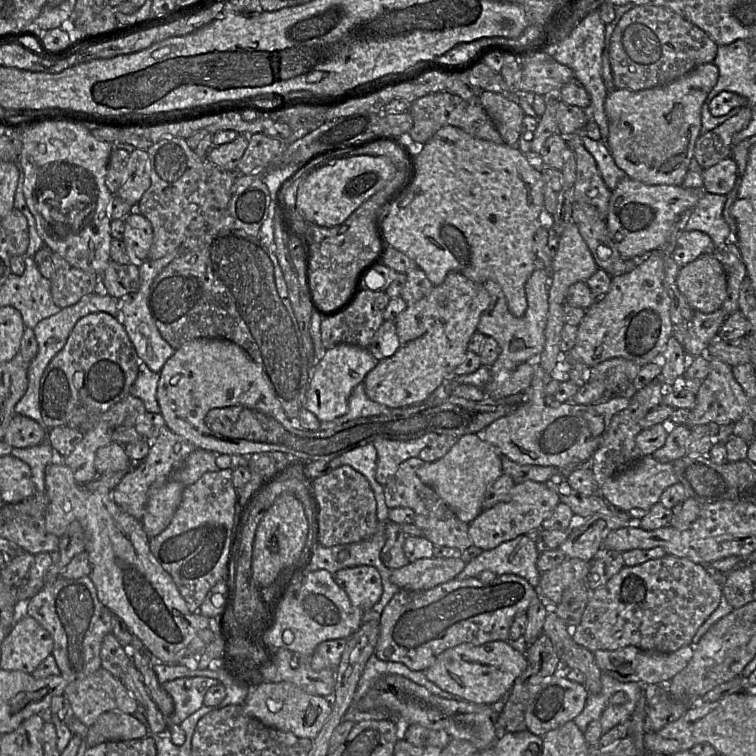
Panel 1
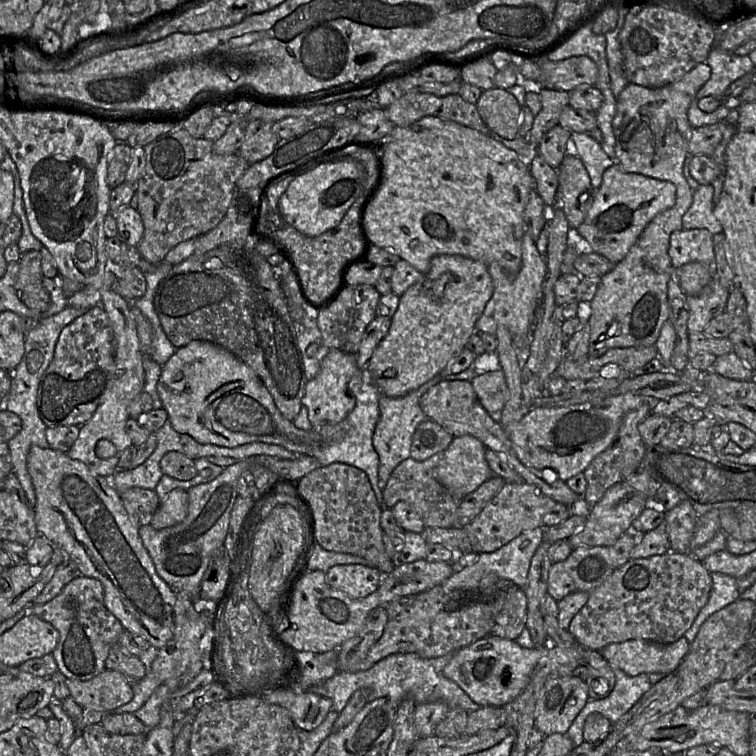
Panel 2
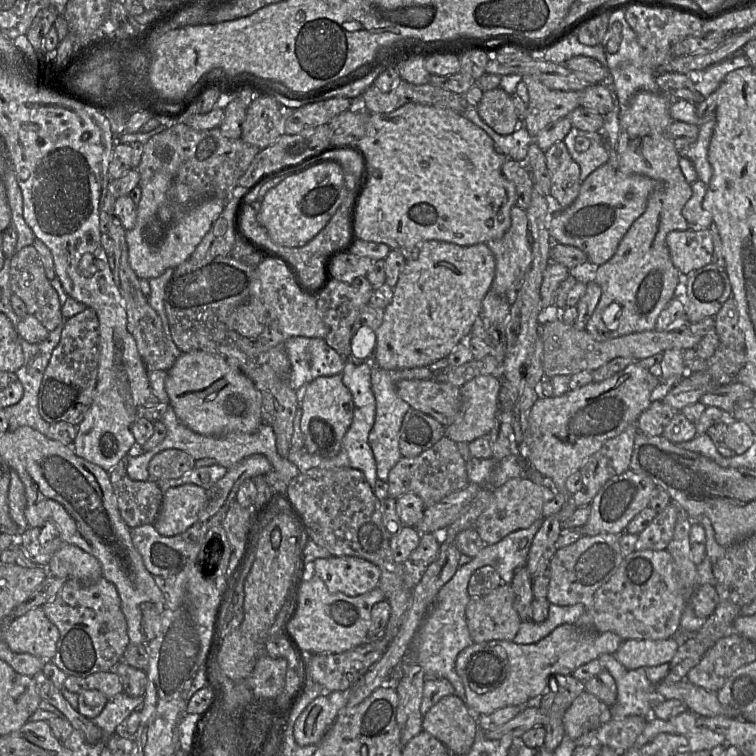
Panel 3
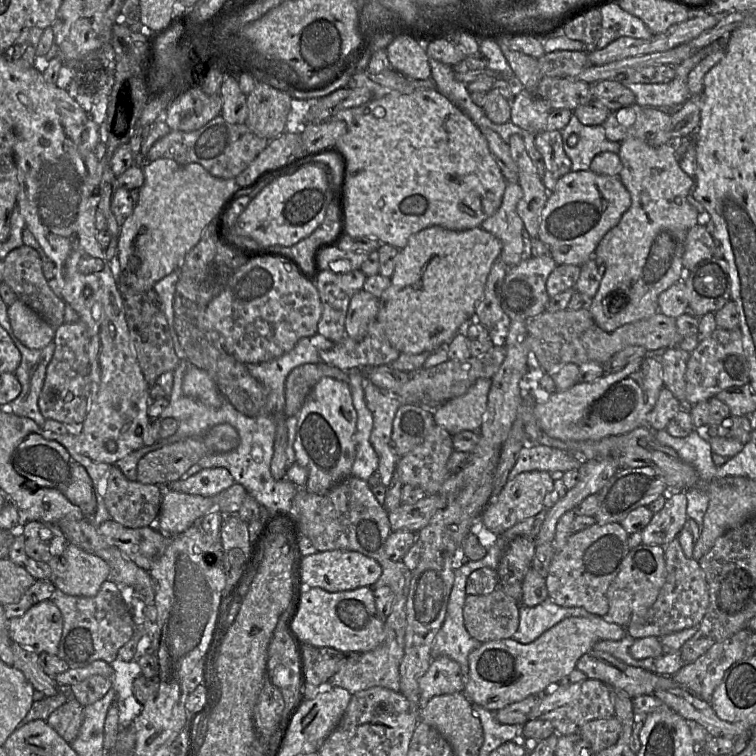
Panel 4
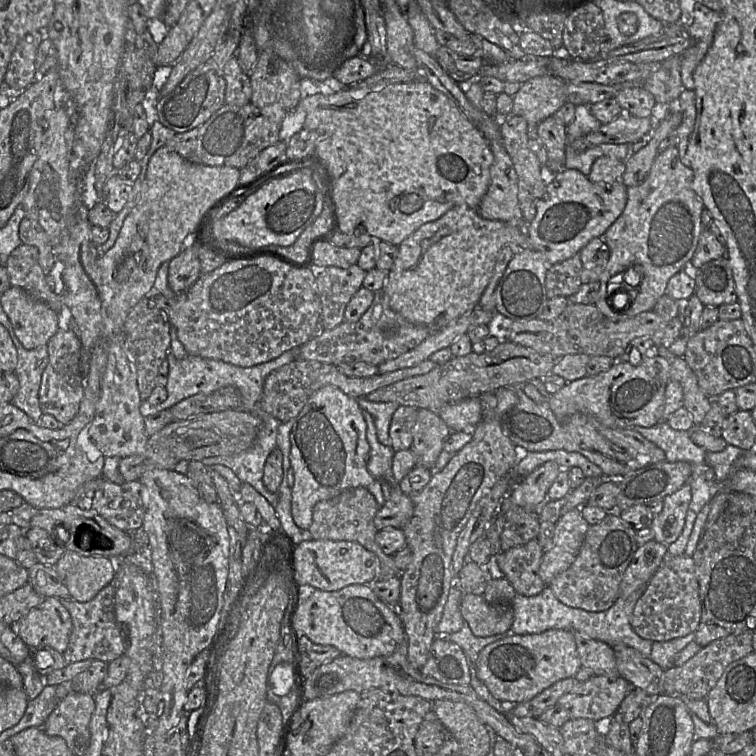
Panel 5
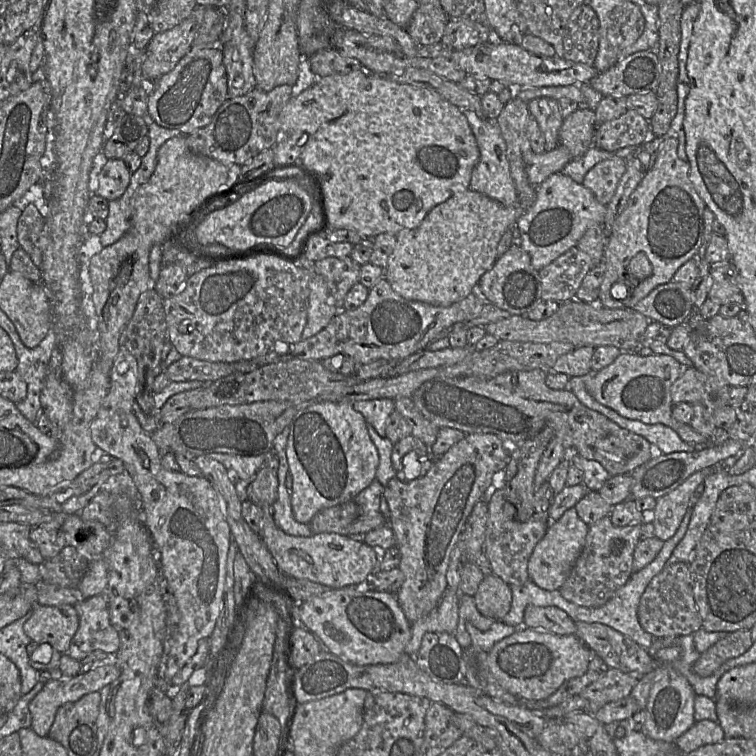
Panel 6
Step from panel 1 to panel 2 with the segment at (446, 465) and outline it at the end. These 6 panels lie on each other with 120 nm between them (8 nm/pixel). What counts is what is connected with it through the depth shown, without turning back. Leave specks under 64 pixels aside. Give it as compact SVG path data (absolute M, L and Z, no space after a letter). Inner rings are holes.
M471 435L454 437L443 452L438 465L431 470L431 476L444 486L457 502L460 502L466 495L494 476L485 459L485 451L484 444Z

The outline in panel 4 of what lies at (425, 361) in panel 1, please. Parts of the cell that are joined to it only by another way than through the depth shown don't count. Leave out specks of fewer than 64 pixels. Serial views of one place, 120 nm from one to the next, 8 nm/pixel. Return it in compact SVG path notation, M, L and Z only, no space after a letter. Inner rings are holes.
M436 225L412 234L406 246L399 251L390 285L379 298L376 320L391 345L406 354L433 352L446 347L475 319L476 307L483 297L487 278L501 251L501 241L482 227L454 231Z

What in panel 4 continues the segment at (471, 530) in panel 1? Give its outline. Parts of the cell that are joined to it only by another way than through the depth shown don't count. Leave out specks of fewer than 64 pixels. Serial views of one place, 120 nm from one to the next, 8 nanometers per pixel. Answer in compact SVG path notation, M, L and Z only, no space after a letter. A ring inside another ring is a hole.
M531 471L521 473L513 481L508 481L482 512L479 528L487 530L489 538L499 536L516 524L543 511L544 499L554 489L555 476L546 471Z

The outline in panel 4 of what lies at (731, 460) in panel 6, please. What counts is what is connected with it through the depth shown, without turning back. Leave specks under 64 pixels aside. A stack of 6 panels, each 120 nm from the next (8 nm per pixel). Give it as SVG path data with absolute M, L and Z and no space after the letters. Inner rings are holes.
M685 491L668 492L664 508L641 532L642 544L665 547L677 538L688 521L687 502Z

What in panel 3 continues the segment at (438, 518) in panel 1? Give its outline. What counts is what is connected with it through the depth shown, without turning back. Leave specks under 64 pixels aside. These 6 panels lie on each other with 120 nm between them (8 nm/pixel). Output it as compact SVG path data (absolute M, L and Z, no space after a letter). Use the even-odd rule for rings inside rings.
M444 436L418 456L401 457L390 470L387 484L388 497L398 499L404 494L415 494L422 499L425 507L430 507L467 486L466 461L461 456L457 443Z

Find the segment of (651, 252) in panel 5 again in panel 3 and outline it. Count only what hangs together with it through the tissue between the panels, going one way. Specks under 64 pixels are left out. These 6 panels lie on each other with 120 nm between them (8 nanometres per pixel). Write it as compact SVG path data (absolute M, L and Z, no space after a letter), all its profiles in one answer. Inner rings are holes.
M641 91L633 96L628 106L623 108L619 114L619 137L616 147L617 170L624 175L647 176L657 180L662 186L650 194L644 213L630 226L621 239L615 254L604 264L585 272L586 279L595 281L601 287L600 299L585 328L597 341L655 329L660 312L674 297L675 289L681 281L681 274L671 261L666 237L671 231L685 231L691 228L682 215L682 209L692 195L692 188L679 167L678 161L681 153L667 133L667 128L673 121L670 115L671 103L671 97L663 92Z

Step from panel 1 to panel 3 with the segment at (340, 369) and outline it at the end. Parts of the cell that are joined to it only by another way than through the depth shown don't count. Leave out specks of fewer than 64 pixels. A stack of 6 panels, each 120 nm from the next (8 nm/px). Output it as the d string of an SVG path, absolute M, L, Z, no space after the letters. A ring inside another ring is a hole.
M342 373L320 376L296 392L302 410L300 428L304 438L303 448L324 458L336 456L352 423L354 410L352 394L342 382Z

